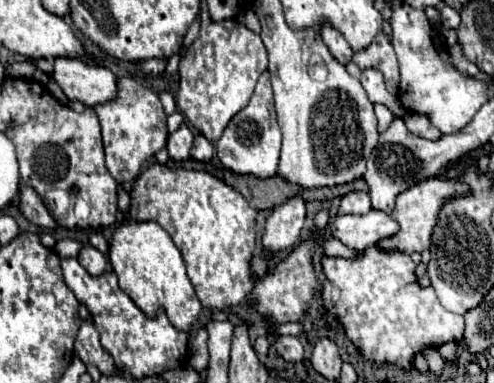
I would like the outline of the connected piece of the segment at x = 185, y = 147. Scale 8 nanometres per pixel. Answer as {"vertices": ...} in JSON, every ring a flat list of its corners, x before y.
{"vertices":[[183,123,183,125,181,125,175,133,171,133,169,139,167,139,169,157,173,157,175,161,187,159,187,157,189,157,191,143,193,143,193,133,191,133,191,129]]}

